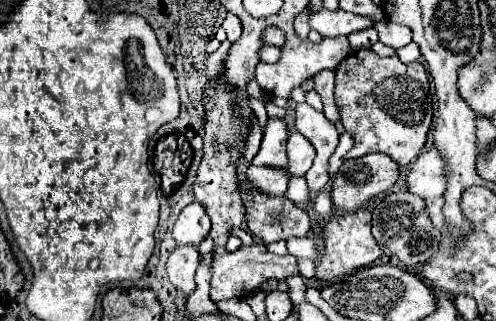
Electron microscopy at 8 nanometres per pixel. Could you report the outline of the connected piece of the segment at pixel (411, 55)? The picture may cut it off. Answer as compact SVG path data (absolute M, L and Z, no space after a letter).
M410 42L408 46L404 46L404 48L396 50L396 54L398 54L398 58L400 58L404 64L410 64L410 62L420 60L420 50L418 50L416 42Z

